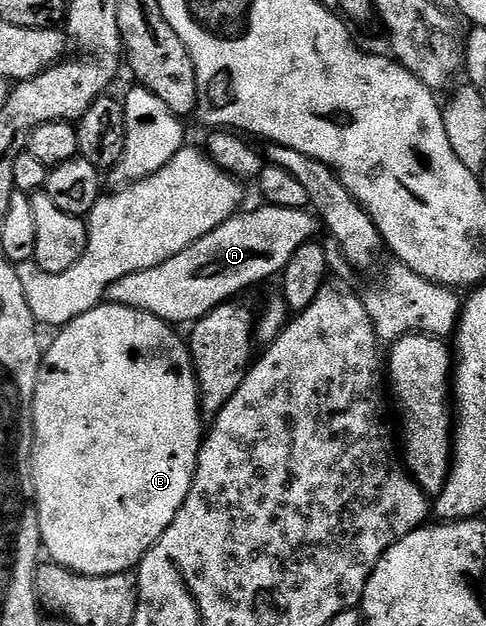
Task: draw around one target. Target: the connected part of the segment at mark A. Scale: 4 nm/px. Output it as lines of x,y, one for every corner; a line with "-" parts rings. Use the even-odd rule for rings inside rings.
260,206
250,212
242,210
233,214
214,232
207,233
162,265
116,280
105,294
107,301
150,312
172,326
186,326
235,299
242,290
279,277
298,248
319,232
320,222
307,209

